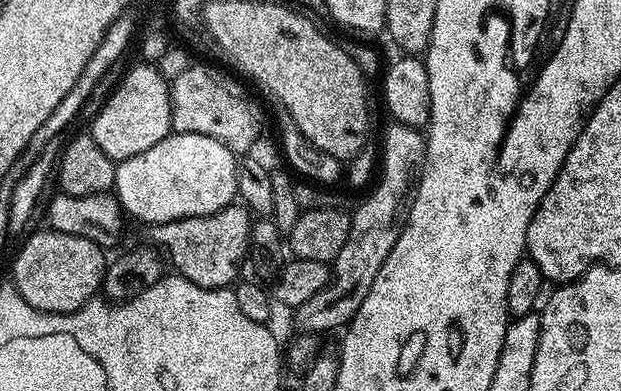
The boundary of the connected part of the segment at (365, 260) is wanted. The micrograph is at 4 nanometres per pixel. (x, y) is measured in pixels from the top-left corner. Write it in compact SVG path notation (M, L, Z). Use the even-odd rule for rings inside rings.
M389 124L386 128L385 139L382 140L381 146L379 145L379 178L381 174L382 182L368 191L370 194L358 204L357 211L352 211L349 219L349 235L343 248L339 248L339 256L331 263L329 282L322 290L315 292L311 300L303 300L303 304L299 304L292 311L293 322L302 335L316 335L316 330L325 330L336 322L347 324L353 319L355 312L359 312L359 304L363 304L367 292L371 292L371 284L375 284L375 276L379 276L379 268L383 268L383 260L387 260L391 248L395 248L395 240L399 240L401 228L407 221L411 195L414 193L421 167L425 165L425 140L426 135L415 126Z

